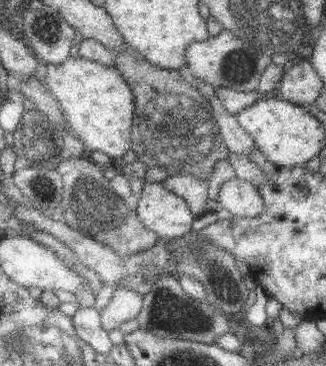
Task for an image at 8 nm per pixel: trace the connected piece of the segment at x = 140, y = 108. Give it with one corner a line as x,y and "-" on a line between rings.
128,46
128,49
123,50
123,52
118,52
118,54
117,66
124,73
136,94
133,150
138,157
143,161
147,161
149,165
163,166
166,170
169,170
171,176
198,175
211,181
217,164
226,160
232,152
222,134
213,105
198,90
196,78
190,68
172,70
156,66
144,56
140,58
138,51
134,51
131,46

